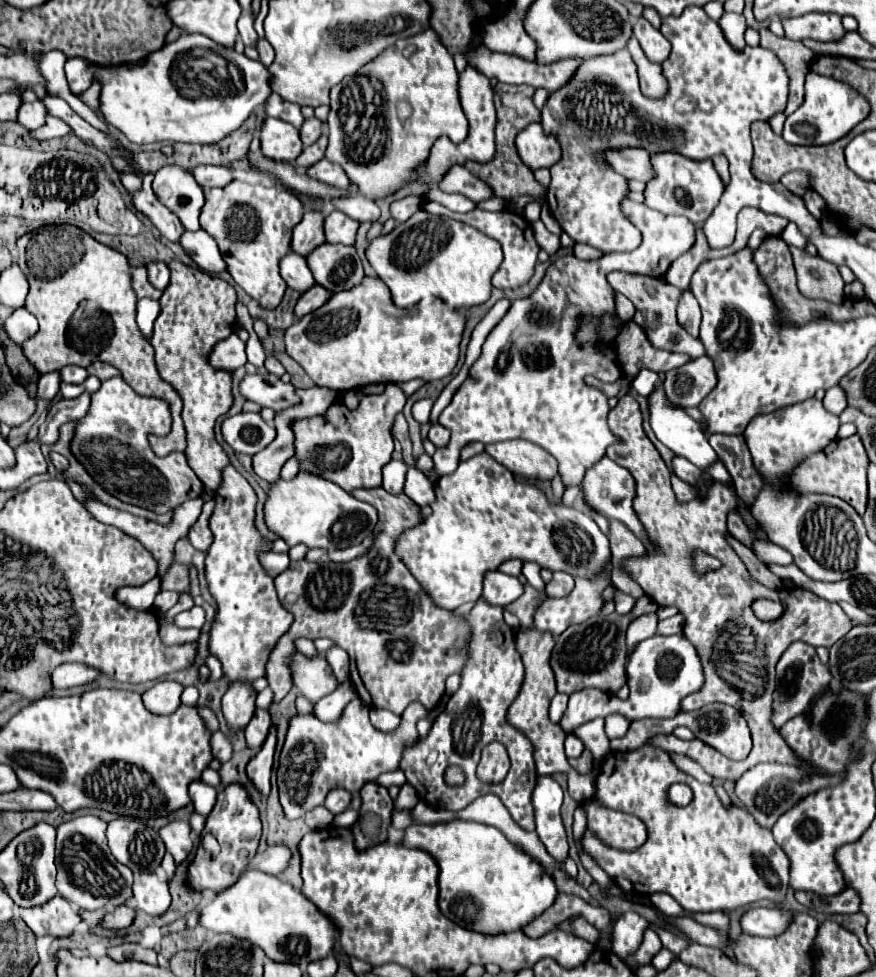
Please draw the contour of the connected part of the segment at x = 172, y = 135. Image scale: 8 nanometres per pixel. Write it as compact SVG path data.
M181 34L175 42L149 54L145 66L129 70L127 66L101 66L95 78L103 84L99 114L107 124L121 130L135 144L151 142L199 142L215 144L237 130L249 114L271 96L271 72L259 60L249 60L233 48L223 48L203 34Z

